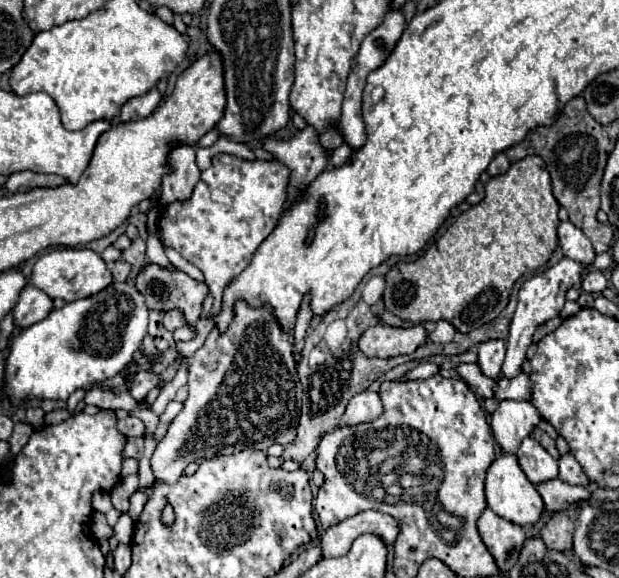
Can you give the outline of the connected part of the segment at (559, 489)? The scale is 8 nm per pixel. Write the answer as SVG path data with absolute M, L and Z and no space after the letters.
M561 479L543 481L537 485L537 491L543 497L545 513L565 511L573 503L581 503L581 501L591 499L591 491L587 487L575 487L575 485L563 483Z

